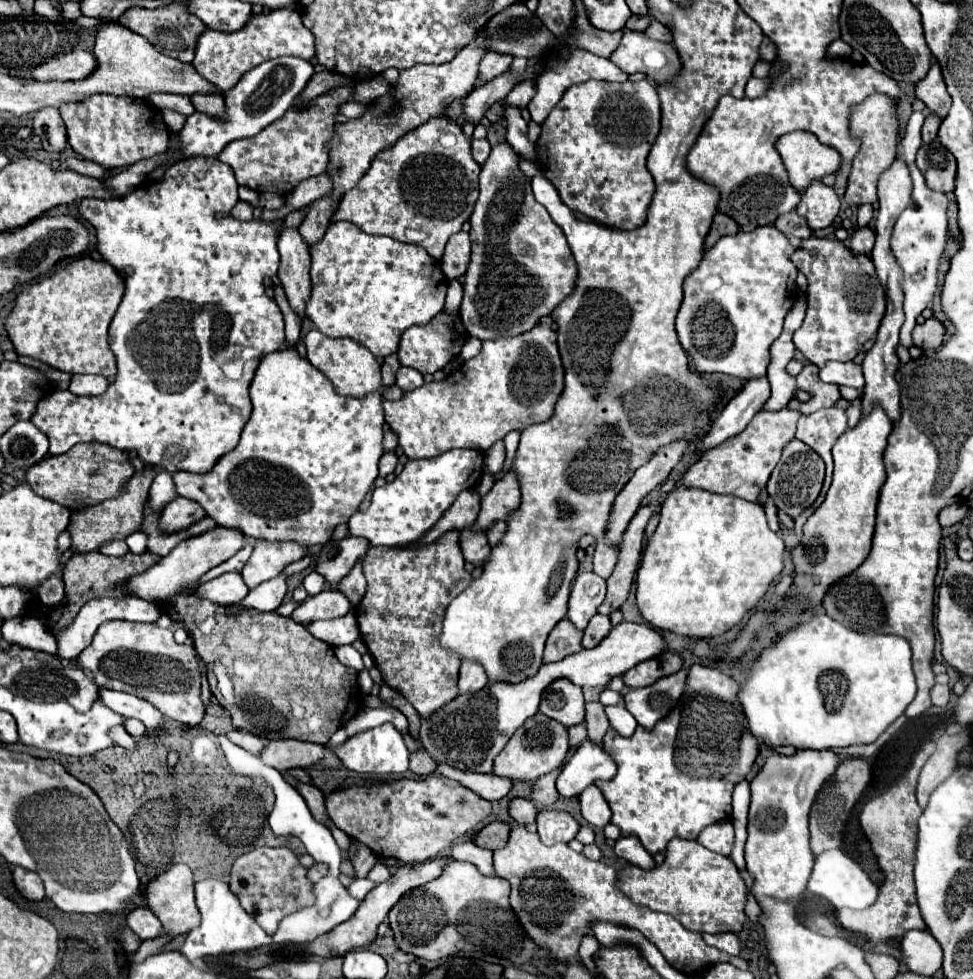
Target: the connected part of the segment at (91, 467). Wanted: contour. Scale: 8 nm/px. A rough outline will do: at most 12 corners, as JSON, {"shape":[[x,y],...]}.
{"shape":[[100,442],[26,472],[38,496],[72,512],[118,498],[134,466]]}

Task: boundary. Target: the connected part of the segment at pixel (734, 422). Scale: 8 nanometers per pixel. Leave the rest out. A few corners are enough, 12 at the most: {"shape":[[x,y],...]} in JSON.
{"shape":[[768,378],[736,392],[696,446],[708,448],[740,434],[770,398]]}

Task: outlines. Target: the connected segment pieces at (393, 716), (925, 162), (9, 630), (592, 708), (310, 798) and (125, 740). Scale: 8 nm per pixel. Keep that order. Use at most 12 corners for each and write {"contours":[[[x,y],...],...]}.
{"contours":[[[382,704],[364,706],[336,730],[328,742],[334,750],[356,732],[392,722],[408,734],[406,716]],[[938,142],[922,146],[916,164],[936,192],[952,192],[956,160]],[[36,618],[2,624],[8,644],[58,654],[54,636]],[[600,702],[586,704],[586,730],[592,742],[602,744],[610,728]],[[298,782],[304,796],[314,818],[326,824],[324,794],[312,784]],[[124,726],[112,728],[110,736],[126,750],[136,748],[136,738]]]}

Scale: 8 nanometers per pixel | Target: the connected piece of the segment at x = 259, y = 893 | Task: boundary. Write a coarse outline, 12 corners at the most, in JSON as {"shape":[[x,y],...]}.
{"shape":[[286,846],[234,862],[230,888],[268,934],[314,904]]}

